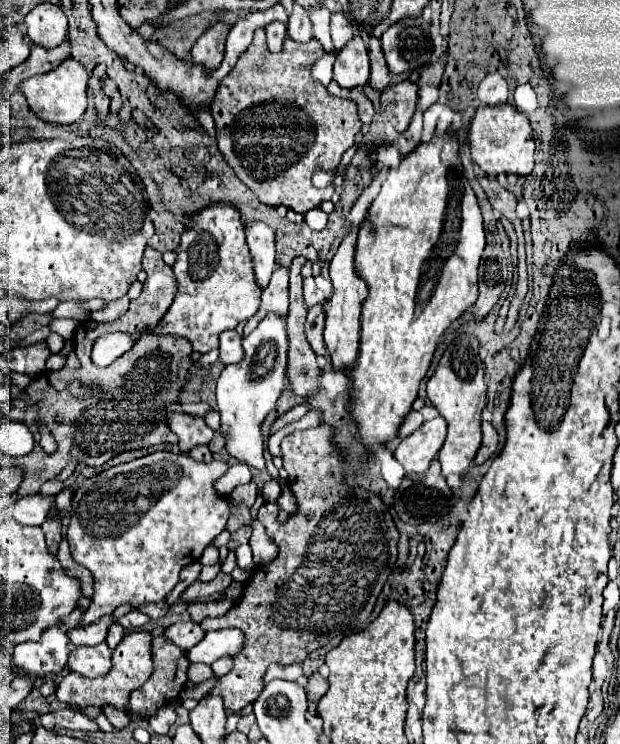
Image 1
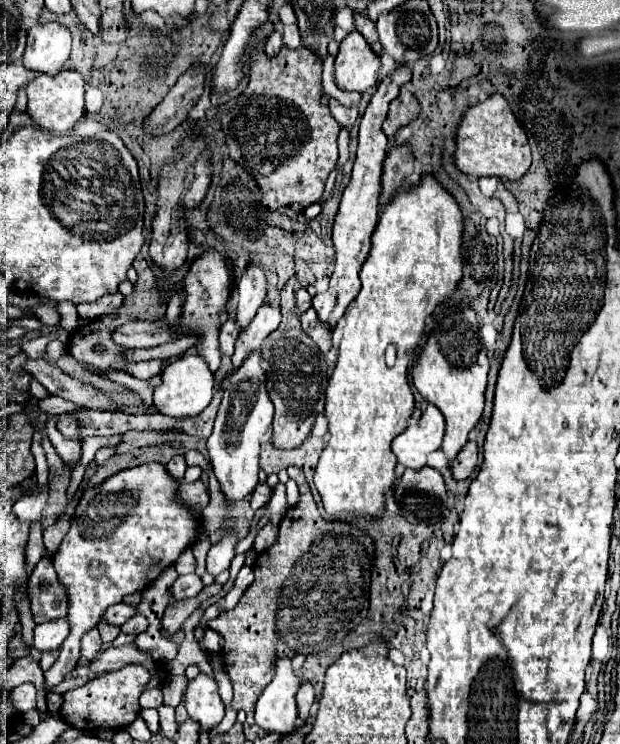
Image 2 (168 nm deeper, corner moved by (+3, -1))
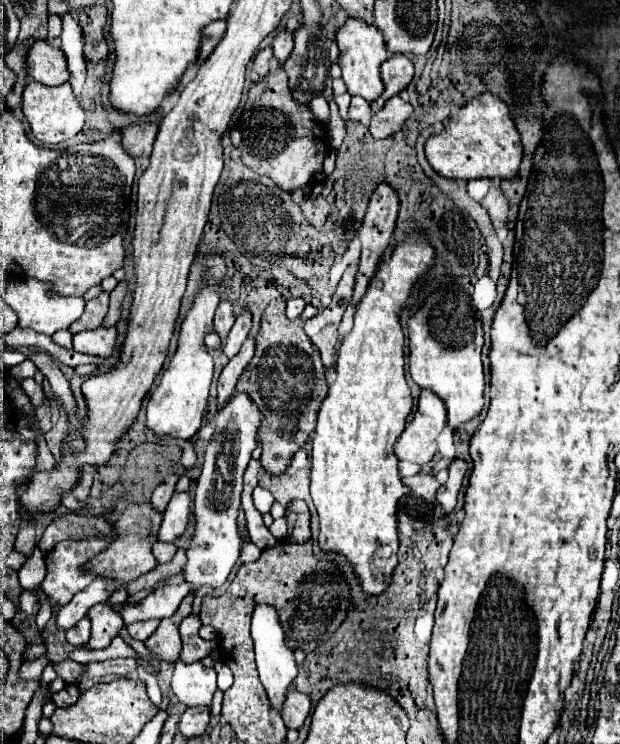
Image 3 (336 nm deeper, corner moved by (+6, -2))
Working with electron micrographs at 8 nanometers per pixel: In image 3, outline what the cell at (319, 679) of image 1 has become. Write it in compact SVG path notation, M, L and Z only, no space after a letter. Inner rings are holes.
M292 688L286 696L284 710L282 710L282 720L286 728L300 728L308 718L308 712L310 712L310 698Z

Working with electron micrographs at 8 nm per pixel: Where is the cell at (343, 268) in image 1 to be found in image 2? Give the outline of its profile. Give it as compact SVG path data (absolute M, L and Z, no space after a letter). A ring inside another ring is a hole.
M399 65L395 71L391 71L387 77L381 79L377 85L377 91L373 93L363 117L361 117L361 127L359 127L359 147L357 147L357 159L353 165L351 181L343 191L341 205L333 223L333 243L335 243L335 271L331 275L329 287L323 293L317 293L313 297L313 309L317 311L319 319L323 323L329 323L333 329L337 321L343 317L347 305L353 301L353 297L361 289L359 281L359 271L363 261L367 259L367 253L371 249L371 235L377 225L377 213L379 213L379 191L381 191L381 165L385 159L385 145L387 145L387 135L383 135L381 123L385 121L387 107L389 103L399 95L399 89L411 81L411 69L405 65Z

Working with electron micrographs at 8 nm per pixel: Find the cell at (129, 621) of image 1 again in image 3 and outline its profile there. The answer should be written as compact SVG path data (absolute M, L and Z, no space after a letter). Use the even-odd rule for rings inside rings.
M144 620L144 622L134 622L130 626L126 626L128 634L134 638L134 640L148 640L148 636L158 628L158 620Z

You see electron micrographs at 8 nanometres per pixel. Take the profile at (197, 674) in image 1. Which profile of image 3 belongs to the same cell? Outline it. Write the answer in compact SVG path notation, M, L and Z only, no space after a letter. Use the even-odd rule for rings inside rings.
M192 614L180 624L180 634L182 634L180 660L184 664L192 664L202 660L204 656L210 656L218 646L216 640L202 640L198 636L198 628L200 628L200 618Z

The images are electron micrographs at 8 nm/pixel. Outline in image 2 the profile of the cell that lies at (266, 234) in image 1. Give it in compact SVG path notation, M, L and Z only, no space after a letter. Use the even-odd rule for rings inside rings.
M249 265L241 277L237 279L237 325L239 329L247 329L251 319L255 317L257 309L265 303L265 273L259 265Z

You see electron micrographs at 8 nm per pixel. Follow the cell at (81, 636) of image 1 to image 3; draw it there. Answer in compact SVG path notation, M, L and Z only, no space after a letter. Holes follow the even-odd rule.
M188 582L180 584L180 586L158 586L148 598L140 600L140 602L126 602L120 610L120 616L124 618L124 624L132 624L138 620L150 620L150 618L168 618L172 616L182 598L190 592L192 586L188 586Z

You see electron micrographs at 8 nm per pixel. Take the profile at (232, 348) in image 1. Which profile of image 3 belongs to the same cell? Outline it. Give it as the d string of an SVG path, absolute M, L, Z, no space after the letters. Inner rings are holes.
M220 302L218 308L216 308L216 316L214 316L214 332L222 338L222 344L224 344L224 338L228 338L228 330L232 328L234 324L234 314L232 314L232 304L230 302Z

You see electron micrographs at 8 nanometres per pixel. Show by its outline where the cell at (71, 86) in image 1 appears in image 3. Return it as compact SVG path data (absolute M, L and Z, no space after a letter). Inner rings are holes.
M30 82L24 88L22 112L30 122L32 134L44 144L58 144L58 142L70 140L84 126L84 108L80 106L70 82L64 82L64 86L56 86L56 88L48 88L40 82Z

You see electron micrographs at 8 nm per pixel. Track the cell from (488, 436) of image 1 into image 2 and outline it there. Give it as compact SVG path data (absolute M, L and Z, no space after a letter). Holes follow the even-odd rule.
M469 441L461 451L459 455L451 461L451 473L453 473L453 479L455 481L461 481L461 479L467 479L473 469L477 467L477 443L475 441Z

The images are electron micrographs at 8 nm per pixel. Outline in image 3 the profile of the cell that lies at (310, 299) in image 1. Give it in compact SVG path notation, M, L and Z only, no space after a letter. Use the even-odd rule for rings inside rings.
M290 298L290 300L286 302L286 316L288 316L290 320L300 318L300 314L304 312L304 308L306 308L306 302L304 302L302 298Z

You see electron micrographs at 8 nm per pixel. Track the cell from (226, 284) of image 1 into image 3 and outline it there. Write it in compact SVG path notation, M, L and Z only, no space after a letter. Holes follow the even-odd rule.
M96 328L74 334L74 350L96 356L110 356L116 348L116 328Z

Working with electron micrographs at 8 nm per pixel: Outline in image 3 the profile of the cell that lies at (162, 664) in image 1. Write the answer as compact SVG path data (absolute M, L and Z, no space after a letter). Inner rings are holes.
M64 660L56 664L56 672L62 680L66 680L66 684L72 684L72 680L76 680L80 674L84 674L84 664L78 664L74 660Z

